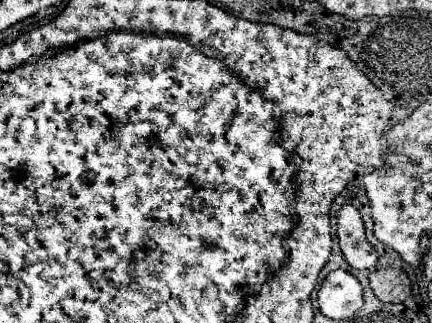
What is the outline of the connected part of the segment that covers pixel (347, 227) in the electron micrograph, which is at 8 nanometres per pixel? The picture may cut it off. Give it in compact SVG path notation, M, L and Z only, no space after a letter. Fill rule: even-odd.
M343 205L337 215L337 237L347 263L353 269L375 269L377 253L365 239L363 219L353 205Z

